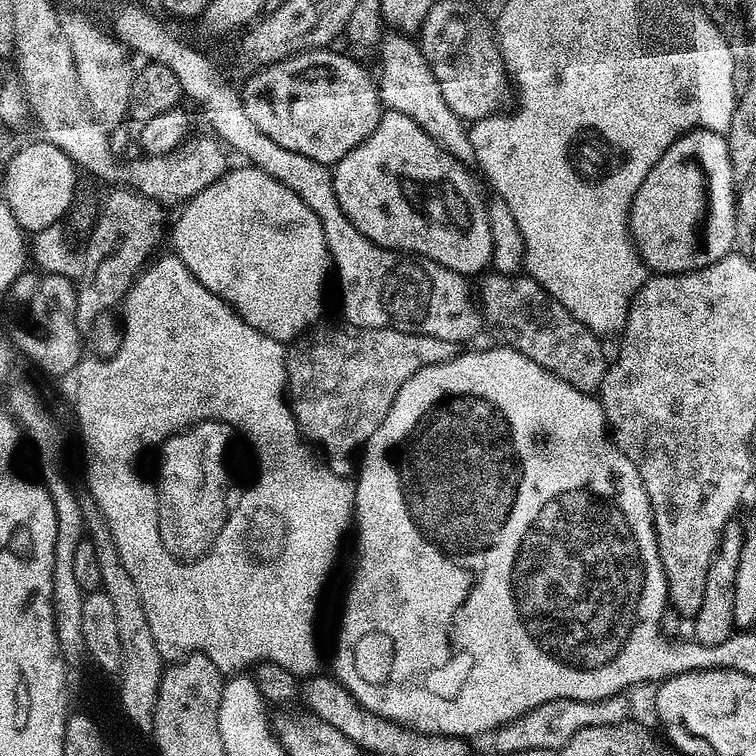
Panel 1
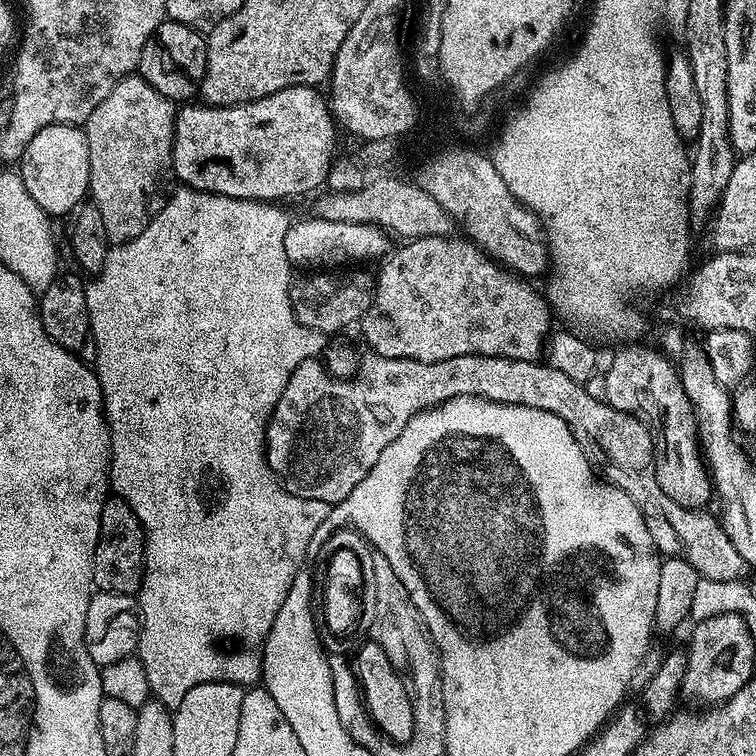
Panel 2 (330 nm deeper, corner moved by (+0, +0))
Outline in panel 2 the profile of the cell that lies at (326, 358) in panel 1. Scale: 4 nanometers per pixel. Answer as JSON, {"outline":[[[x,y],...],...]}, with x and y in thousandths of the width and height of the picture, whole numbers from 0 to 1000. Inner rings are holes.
{"outline":[[[487,468],[487,472],[483,470],[475,478],[470,497],[464,501],[444,501],[422,475],[406,476],[389,489],[389,495],[384,495],[384,505],[378,505],[378,516],[373,516],[373,526],[368,526],[360,552],[354,554],[354,614],[384,655],[443,669],[466,652],[468,643],[474,643],[479,632],[491,626],[495,611],[500,611],[500,606],[505,606],[505,601],[512,598],[521,582],[532,574],[542,553],[563,544],[565,540],[575,540],[577,536],[607,524],[636,524],[648,532],[701,537],[706,542],[735,548],[738,553],[743,553],[743,558],[749,558],[749,563],[754,563],[759,579],[779,604],[790,615],[800,614],[804,618],[803,634],[819,649],[833,653],[854,690],[854,701],[860,701],[860,712],[874,737],[902,738],[913,743],[918,754],[923,754],[926,763],[942,766],[944,770],[985,766],[984,755],[989,757],[992,750],[972,726],[971,717],[959,704],[959,694],[954,690],[951,693],[937,675],[909,672],[892,664],[892,659],[886,659],[886,653],[881,653],[881,648],[870,643],[868,585],[861,565],[845,549],[807,534],[803,529],[784,526],[771,507],[751,499],[743,489],[730,487],[724,479],[676,476],[668,471],[607,471],[565,481],[552,476],[505,474]]]}

